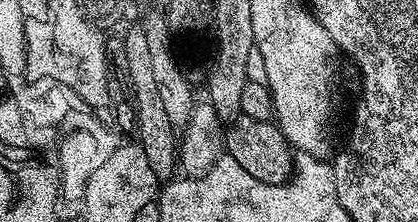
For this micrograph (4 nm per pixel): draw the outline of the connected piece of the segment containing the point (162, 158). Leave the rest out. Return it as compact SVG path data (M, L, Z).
M134 25L127 29L126 36L120 43L120 49L124 53L124 58L128 60L128 81L134 104L136 142L144 149L144 157L148 161L148 166L152 168L152 173L156 173L159 181L169 181L175 178L178 167L179 136L176 134L172 121L168 121L168 113L162 104L152 70L148 37L144 37L141 26Z

